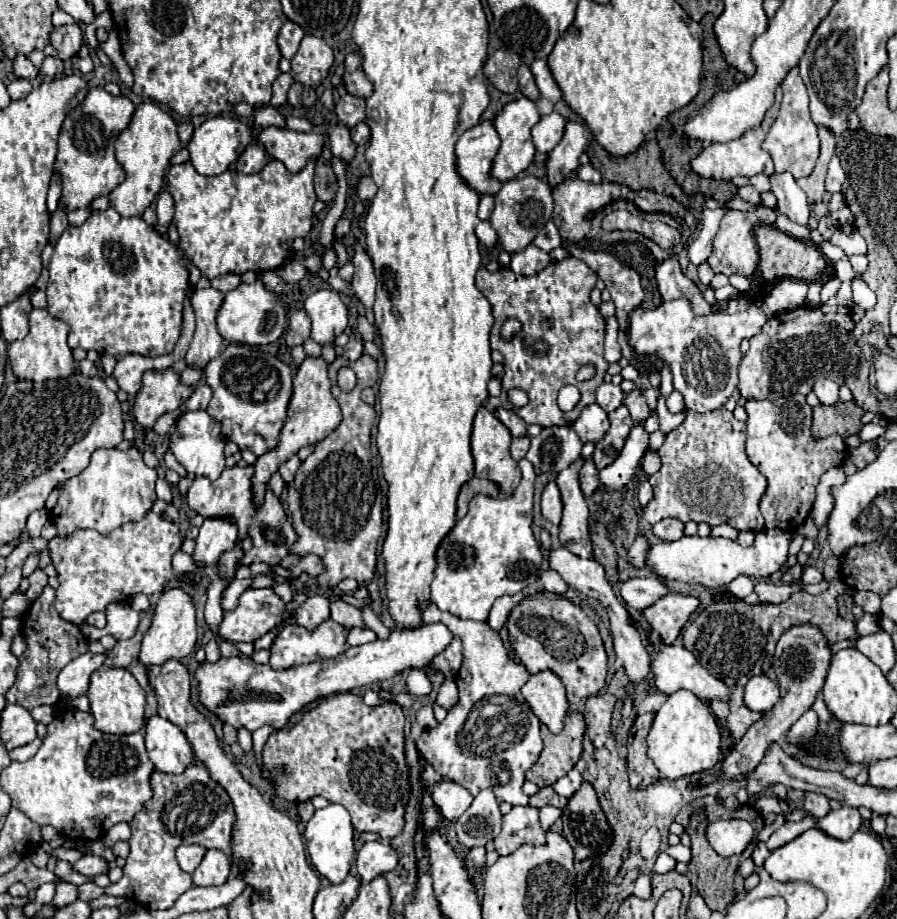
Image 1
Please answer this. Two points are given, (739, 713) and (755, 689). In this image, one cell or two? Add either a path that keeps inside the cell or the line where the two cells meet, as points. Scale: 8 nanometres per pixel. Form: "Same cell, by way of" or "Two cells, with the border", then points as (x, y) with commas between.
Two cells, with the border (744, 688), (743, 697), (746, 706), (748, 706), (748, 708), (750, 708), (750, 710), (753, 710), (754, 712), (761, 712), (762, 714), (765, 714)

